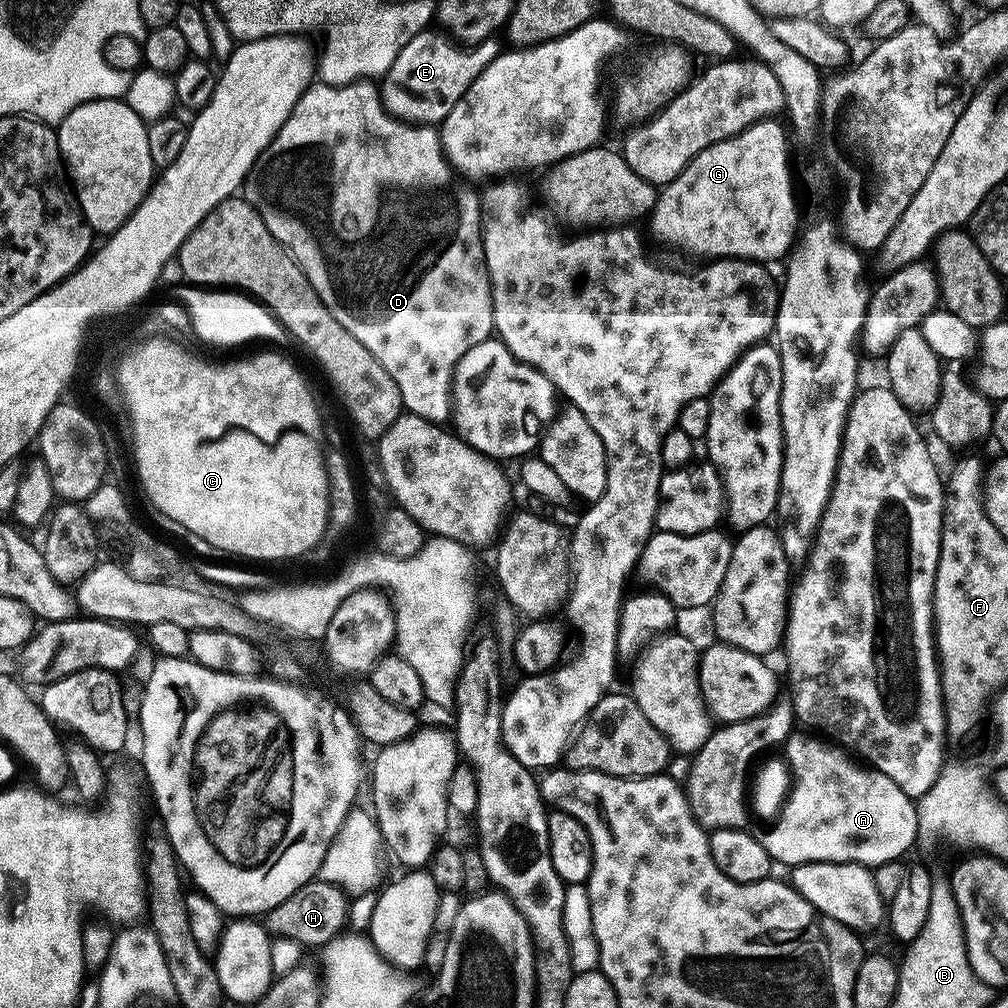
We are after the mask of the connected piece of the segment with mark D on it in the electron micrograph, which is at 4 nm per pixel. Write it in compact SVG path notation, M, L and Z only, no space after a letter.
M353 82L350 84L313 83L300 95L290 118L278 130L278 134L268 144L260 159L248 173L246 199L260 209L260 217L266 222L272 237L287 248L310 282L312 289L332 313L345 322L357 320L364 328L351 329L354 338L382 362L382 370L394 378L394 386L400 391L401 405L411 415L421 416L423 420L440 422L450 412L450 391L452 373L456 363L466 354L466 350L477 348L483 340L493 335L492 286L489 284L488 269L482 266L482 211L480 200L463 183L452 181L453 171L442 157L440 138L432 126L413 126L400 120L393 120L384 111L378 88L372 82Z

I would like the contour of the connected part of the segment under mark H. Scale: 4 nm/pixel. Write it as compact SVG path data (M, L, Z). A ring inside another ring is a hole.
M314 878L294 890L294 894L286 898L286 902L278 902L278 906L269 910L266 914L266 927L273 937L281 936L284 940L309 944L310 947L319 949L345 931L344 923L348 916L350 917L350 900L345 889L339 884L331 884L328 880Z

